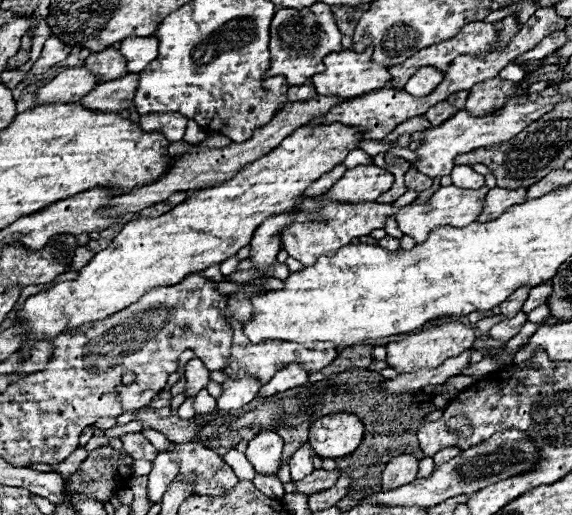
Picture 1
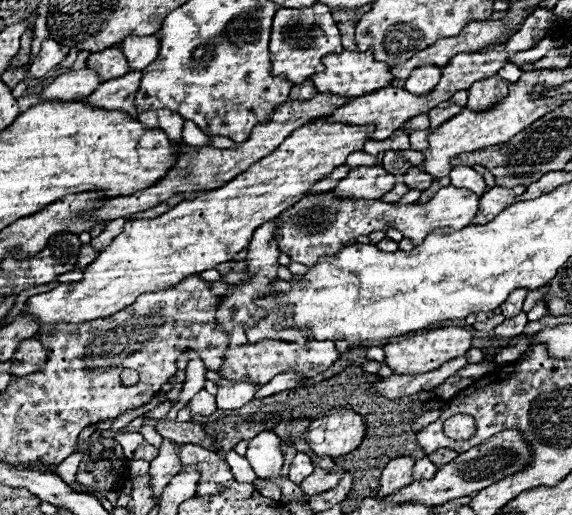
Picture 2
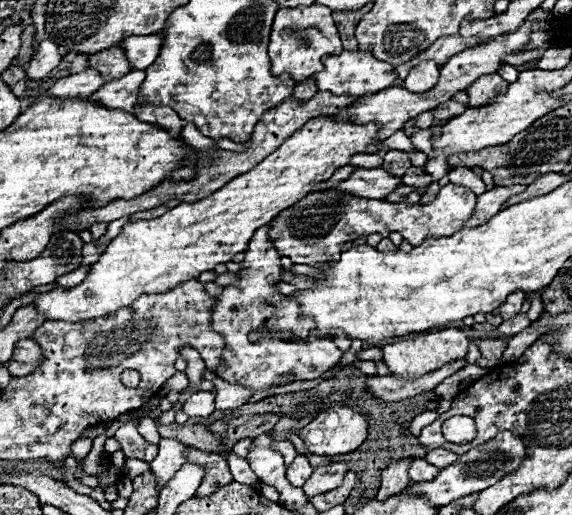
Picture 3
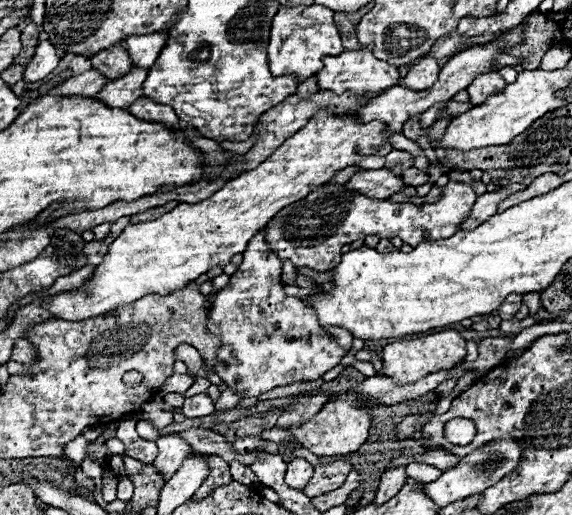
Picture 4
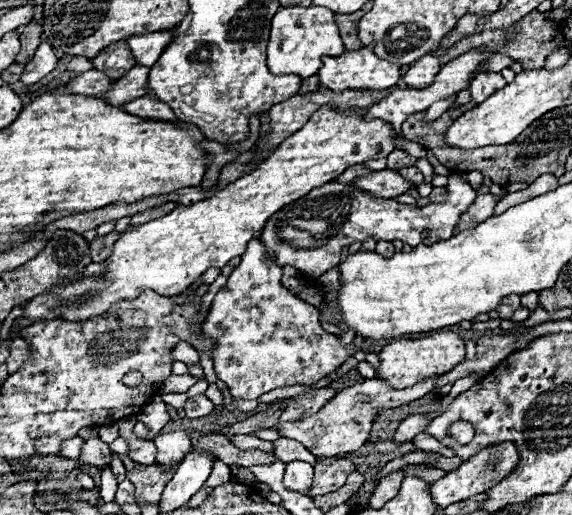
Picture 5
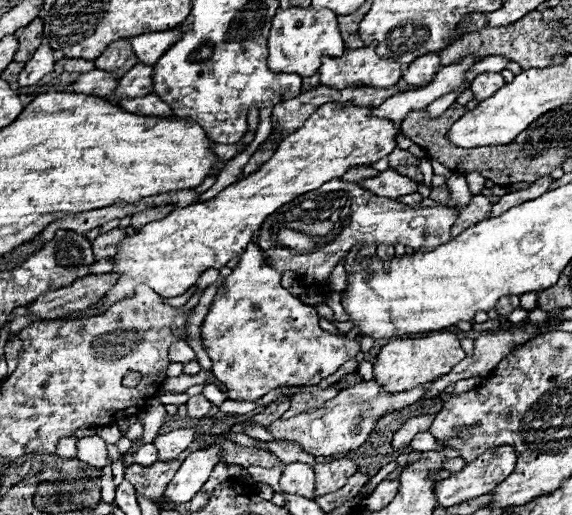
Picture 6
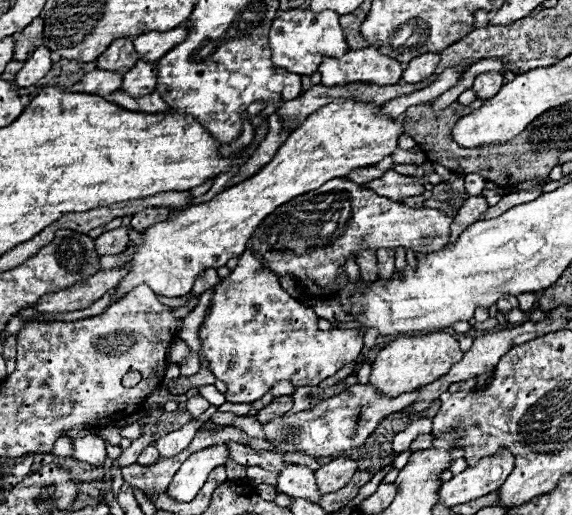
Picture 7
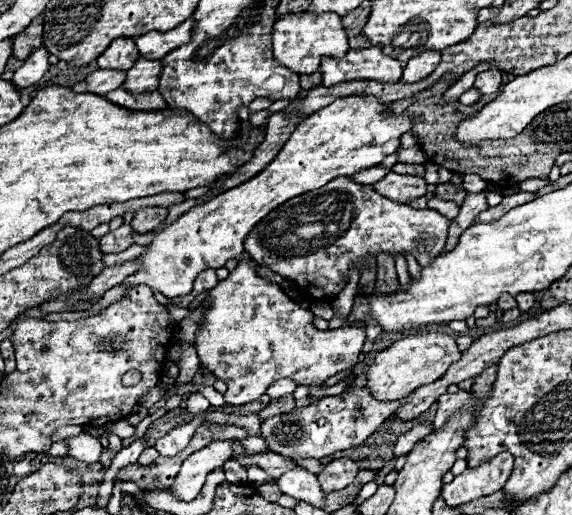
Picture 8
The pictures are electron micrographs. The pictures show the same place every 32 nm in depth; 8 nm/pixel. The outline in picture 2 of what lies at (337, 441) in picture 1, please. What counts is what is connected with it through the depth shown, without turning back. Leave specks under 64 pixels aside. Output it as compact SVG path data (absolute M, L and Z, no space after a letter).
M332 408L304 432L304 442L316 456L344 456L360 446L366 436L366 422L346 408Z

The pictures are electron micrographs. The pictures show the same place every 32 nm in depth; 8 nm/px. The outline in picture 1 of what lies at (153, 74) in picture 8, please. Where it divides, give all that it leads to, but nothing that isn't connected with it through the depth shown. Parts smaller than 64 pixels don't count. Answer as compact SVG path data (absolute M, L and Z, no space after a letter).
M126 74L122 80L108 80L106 84L98 84L88 96L80 100L82 106L90 110L102 110L102 112L130 111L130 120L139 123L140 115L132 110L134 92L138 88L138 74Z

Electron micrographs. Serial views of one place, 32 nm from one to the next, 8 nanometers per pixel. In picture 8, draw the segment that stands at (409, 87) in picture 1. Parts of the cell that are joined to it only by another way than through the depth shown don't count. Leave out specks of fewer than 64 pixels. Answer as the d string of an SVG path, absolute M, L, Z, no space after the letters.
M434 50L420 52L420 56L412 56L412 60L406 62L402 80L404 82L418 82L418 80L430 76L434 72L434 68L438 66L438 62L440 62L440 52L434 52Z

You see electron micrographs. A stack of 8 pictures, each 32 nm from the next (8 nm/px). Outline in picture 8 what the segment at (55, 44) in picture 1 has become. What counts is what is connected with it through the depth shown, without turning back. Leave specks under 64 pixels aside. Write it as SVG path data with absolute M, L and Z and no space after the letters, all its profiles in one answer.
M44 48L34 50L34 52L24 60L22 68L18 68L18 70L14 72L14 78L12 78L14 86L18 86L18 88L28 88L28 86L36 84L36 82L44 76L44 72L50 68L48 56L50 56L50 54L48 54Z

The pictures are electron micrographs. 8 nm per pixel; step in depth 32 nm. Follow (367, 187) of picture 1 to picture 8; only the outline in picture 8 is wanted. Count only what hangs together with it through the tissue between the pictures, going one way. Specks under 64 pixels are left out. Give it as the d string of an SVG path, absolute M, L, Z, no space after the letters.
M386 174L380 182L374 184L374 188L390 198L390 200L398 200L398 202L408 202L408 200L416 200L420 196L428 194L428 184L424 182L424 178L418 176L406 176L406 174Z

